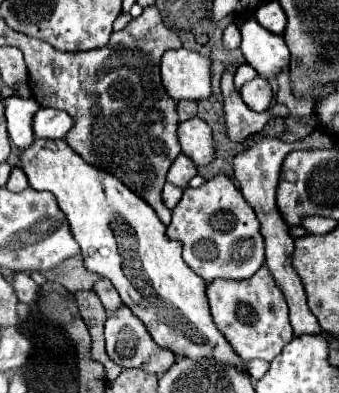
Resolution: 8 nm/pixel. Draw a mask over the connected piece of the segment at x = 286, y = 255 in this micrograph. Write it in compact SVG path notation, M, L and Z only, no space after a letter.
M264 136L260 138L256 144L252 144L250 148L242 150L240 154L234 156L234 176L236 182L240 184L240 192L246 198L246 202L254 208L258 220L260 220L260 232L266 240L266 266L270 268L276 284L280 286L280 290L286 296L288 308L290 308L290 324L294 328L294 334L320 334L322 328L318 326L318 320L314 318L314 314L308 310L306 304L306 294L304 288L300 284L298 274L292 268L292 250L294 250L294 240L288 234L288 224L282 218L278 206L276 206L276 186L278 186L278 178L280 178L280 170L282 170L282 162L286 158L288 152L296 150L294 142L286 144L278 138L272 136Z

